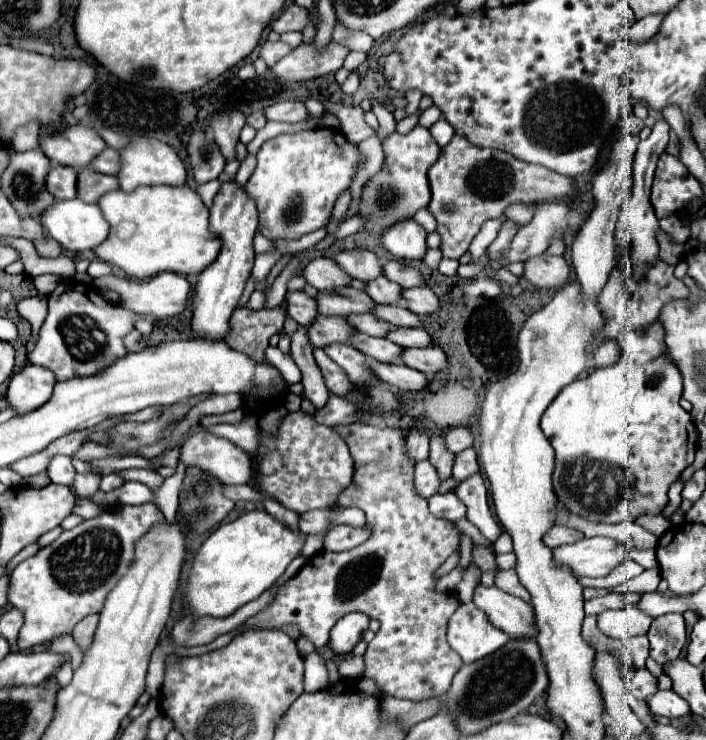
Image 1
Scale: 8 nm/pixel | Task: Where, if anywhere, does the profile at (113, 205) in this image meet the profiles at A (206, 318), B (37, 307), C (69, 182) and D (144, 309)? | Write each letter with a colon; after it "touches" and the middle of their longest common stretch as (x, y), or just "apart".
A: touches (216, 237)
B: apart
C: apart
D: touches (155, 275)

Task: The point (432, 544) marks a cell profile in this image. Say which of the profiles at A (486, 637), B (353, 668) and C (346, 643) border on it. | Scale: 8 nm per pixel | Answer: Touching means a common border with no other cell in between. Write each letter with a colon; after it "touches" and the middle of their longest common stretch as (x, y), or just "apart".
A: touches (447, 640)
B: touches (365, 665)
C: touches (345, 615)

